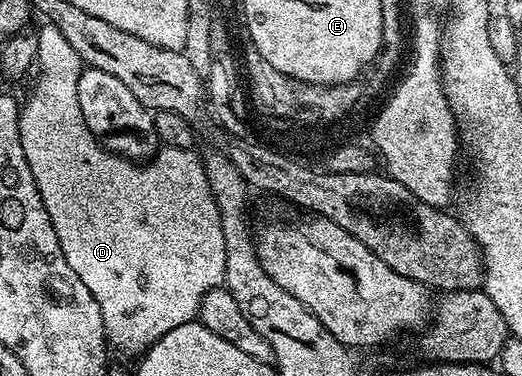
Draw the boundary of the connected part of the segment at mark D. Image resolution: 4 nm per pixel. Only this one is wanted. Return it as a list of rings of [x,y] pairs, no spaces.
[[[45,23],[42,24],[42,29],[36,30],[37,38],[39,39],[39,51],[41,56],[38,57],[36,68],[41,69],[41,78],[37,81],[37,86],[33,89],[33,94],[20,106],[21,118],[19,119],[19,135],[23,143],[23,155],[27,155],[27,163],[31,167],[31,175],[35,175],[35,183],[39,187],[39,195],[43,199],[43,207],[47,211],[47,215],[51,215],[51,223],[55,227],[55,235],[59,235],[59,247],[63,247],[63,255],[67,259],[67,267],[71,267],[71,271],[75,271],[75,275],[79,275],[79,279],[83,279],[87,291],[91,291],[91,295],[95,295],[95,303],[99,303],[99,315],[103,315],[103,327],[105,328],[105,336],[108,344],[113,345],[117,349],[122,349],[125,353],[137,353],[136,355],[144,354],[145,350],[151,346],[163,335],[167,335],[167,331],[175,331],[175,327],[183,327],[188,321],[194,320],[198,316],[201,309],[201,297],[212,289],[220,289],[224,286],[224,267],[226,266],[226,252],[224,251],[223,228],[220,222],[219,207],[216,206],[215,195],[212,194],[211,186],[207,179],[207,171],[205,170],[204,160],[200,156],[196,157],[196,152],[193,149],[171,149],[168,147],[158,148],[155,156],[152,159],[146,160],[144,163],[138,163],[136,160],[121,157],[117,153],[110,153],[104,145],[98,141],[96,135],[87,127],[87,123],[83,119],[83,111],[79,107],[79,91],[77,84],[81,78],[83,63],[79,59],[79,55],[75,55],[75,51],[71,47],[71,43],[67,43],[67,38],[59,31],[59,27]]]

